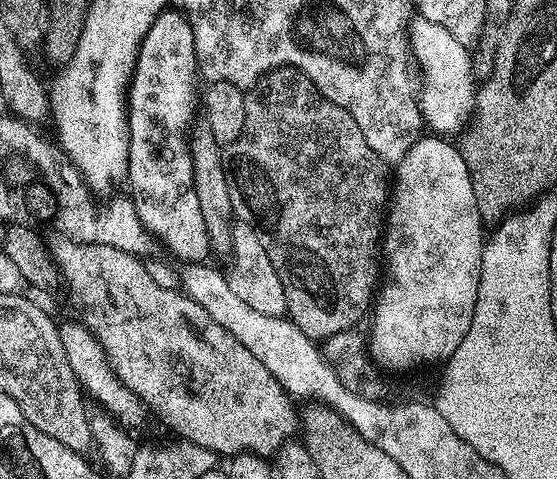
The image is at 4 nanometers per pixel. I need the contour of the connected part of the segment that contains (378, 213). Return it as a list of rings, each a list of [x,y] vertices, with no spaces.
[[[274,68],[272,72],[266,72],[252,88],[246,89],[245,126],[237,139],[223,148],[223,169],[225,182],[229,182],[229,198],[233,201],[236,221],[249,225],[261,246],[265,246],[265,254],[269,254],[269,262],[273,262],[273,270],[277,270],[281,286],[285,286],[287,316],[301,330],[301,334],[322,342],[333,334],[341,334],[341,330],[355,328],[366,312],[368,315],[381,280],[381,241],[385,235],[385,213],[389,208],[389,165],[375,153],[369,142],[365,142],[365,134],[361,134],[361,126],[353,122],[353,114],[337,106],[337,102],[329,102],[329,98],[319,93],[315,83],[304,72],[295,68]]]

